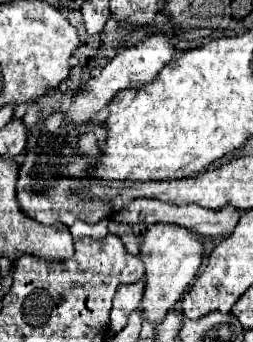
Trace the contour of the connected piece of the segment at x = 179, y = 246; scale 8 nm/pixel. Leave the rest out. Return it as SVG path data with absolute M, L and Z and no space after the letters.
M152 224L148 226L142 244L140 244L140 258L146 266L146 286L142 296L142 318L150 320L152 324L162 322L162 318L174 308L180 300L184 290L194 280L200 262L202 262L202 242L200 236L194 232L176 226L176 224Z

